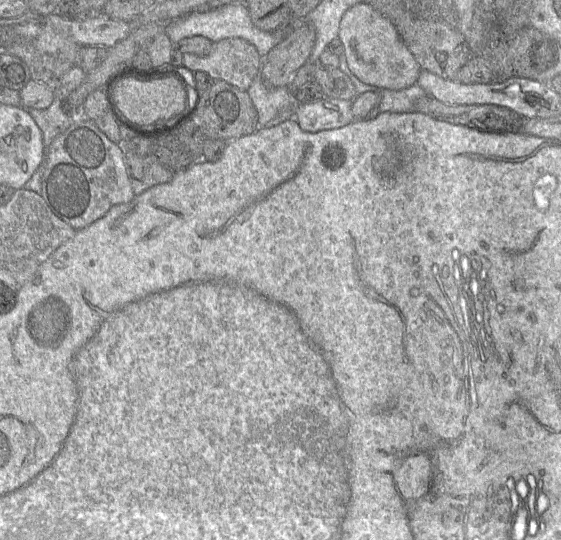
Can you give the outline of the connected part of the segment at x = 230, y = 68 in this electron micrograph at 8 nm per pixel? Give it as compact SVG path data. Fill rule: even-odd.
M227 38L213 42L206 56L182 53L182 65L195 73L208 74L213 80L223 80L247 91L253 79L260 75L262 58L256 48L241 38Z

